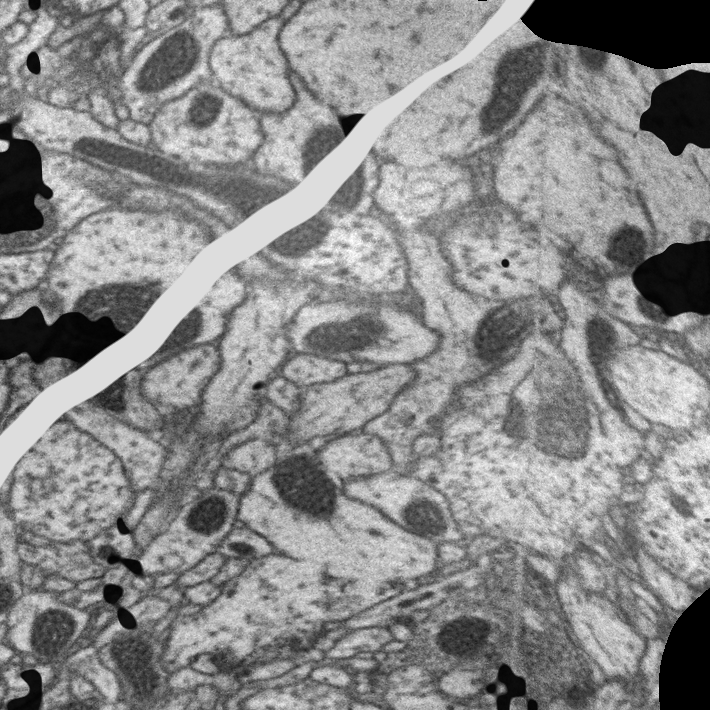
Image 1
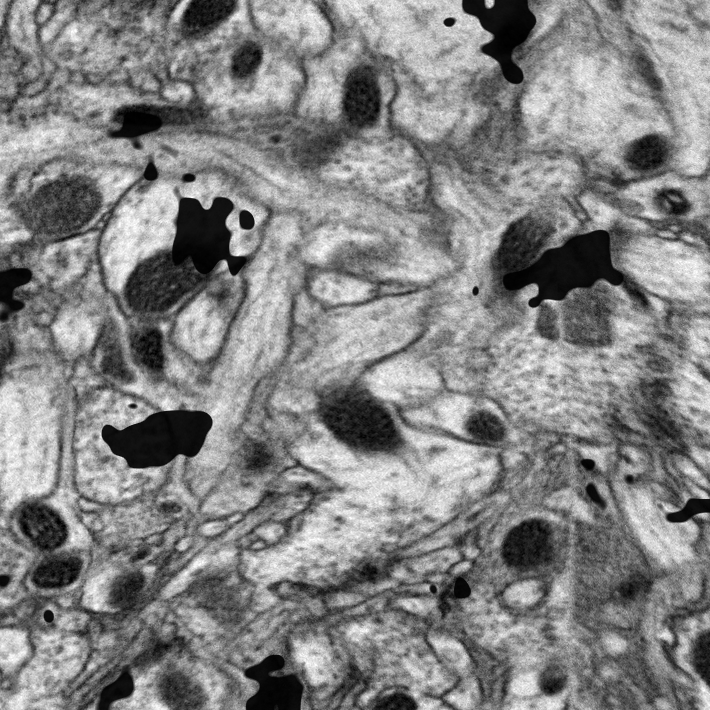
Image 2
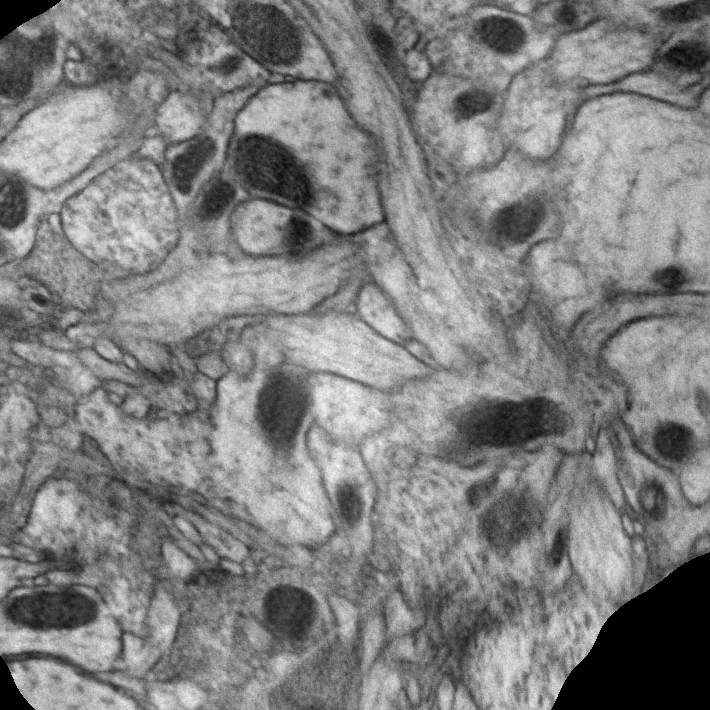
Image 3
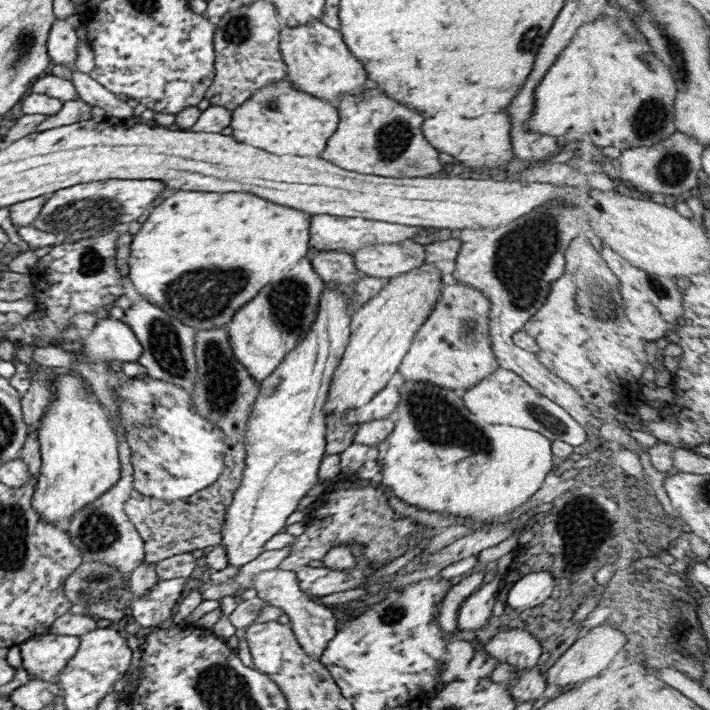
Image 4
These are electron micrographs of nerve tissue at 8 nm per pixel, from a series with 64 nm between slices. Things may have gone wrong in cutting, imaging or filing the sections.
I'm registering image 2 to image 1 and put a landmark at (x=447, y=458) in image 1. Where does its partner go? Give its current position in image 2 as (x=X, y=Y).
(x=492, y=367)

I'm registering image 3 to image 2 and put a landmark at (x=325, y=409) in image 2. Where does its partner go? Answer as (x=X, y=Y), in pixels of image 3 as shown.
(x=276, y=370)

